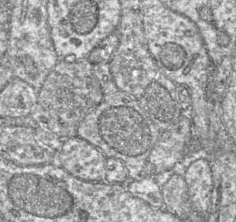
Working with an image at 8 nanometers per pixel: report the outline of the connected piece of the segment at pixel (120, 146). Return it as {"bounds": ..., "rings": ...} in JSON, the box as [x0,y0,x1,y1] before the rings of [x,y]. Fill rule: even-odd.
{"bounds":[75,63,176,180],"rings":[[[108,63],[92,64],[92,68],[100,84],[103,99],[78,124],[75,136],[98,148],[107,158],[121,160],[126,166],[129,179],[142,180],[155,176],[146,176],[148,157],[167,129],[176,124],[163,124],[144,109],[133,96],[121,91],[114,82]]]}

